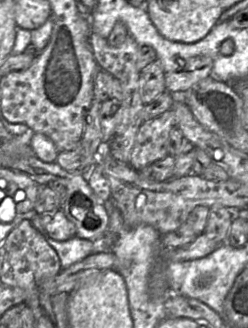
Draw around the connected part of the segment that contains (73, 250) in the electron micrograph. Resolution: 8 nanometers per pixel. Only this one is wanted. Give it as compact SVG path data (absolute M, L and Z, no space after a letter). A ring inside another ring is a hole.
M34 213L29 220L57 252L62 269L70 267L93 253L110 251L105 248L104 237L97 241L90 241L75 235L66 241L56 241L48 235L41 225L40 215Z

